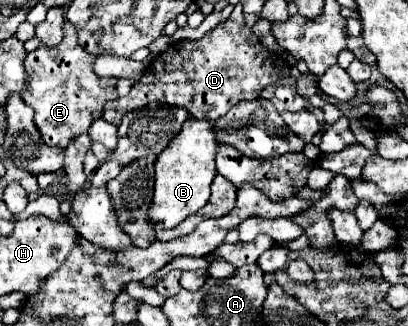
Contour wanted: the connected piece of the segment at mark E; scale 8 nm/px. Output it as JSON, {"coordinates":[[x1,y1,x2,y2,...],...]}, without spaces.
{"coordinates":[[70,21,64,23,64,39,58,45,40,45,36,51,26,55,24,67,28,73,28,87,20,93,20,97,34,109,34,123,40,129,44,143,64,149,74,137,88,131,90,123,100,117,108,99,118,97,116,79,94,75,94,59,94,55,86,53,78,45,76,29]]}

